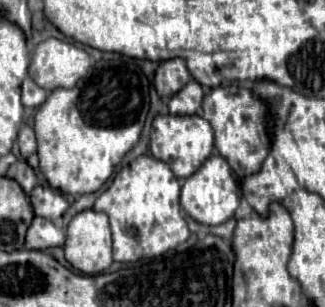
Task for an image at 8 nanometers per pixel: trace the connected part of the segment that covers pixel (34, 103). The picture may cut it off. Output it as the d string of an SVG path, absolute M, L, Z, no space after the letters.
M25 78L23 80L23 96L21 96L21 102L27 106L27 108L37 108L45 102L47 98L47 90L43 90L41 86L37 86L31 78Z

